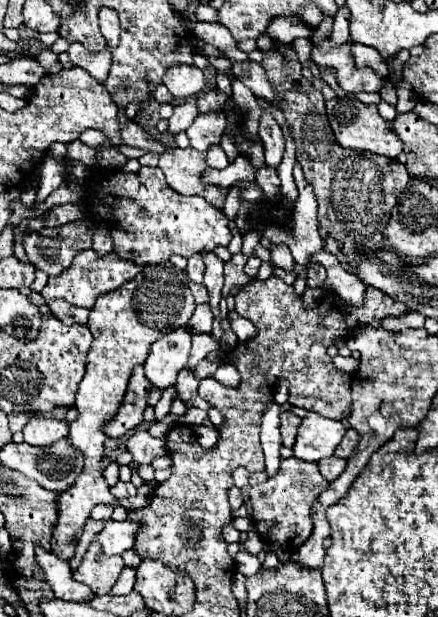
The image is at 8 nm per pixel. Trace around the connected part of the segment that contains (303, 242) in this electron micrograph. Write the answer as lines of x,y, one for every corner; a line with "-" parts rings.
300,163
294,165
294,179
298,187
298,199
294,205
294,223
292,229
278,229
274,225
268,225
262,229
262,235
270,239
270,243
286,243
286,247
292,251
292,257
298,265
308,267
312,263
312,257
322,249
322,237
318,233
318,219
316,209
318,201
314,195
314,189
306,183

